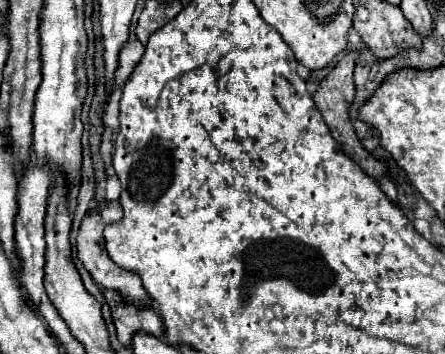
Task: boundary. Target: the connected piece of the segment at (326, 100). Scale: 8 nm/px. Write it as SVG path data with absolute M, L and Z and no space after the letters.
M353 49L351 53L345 53L343 59L331 69L331 73L327 77L323 77L319 83L317 83L317 91L313 95L313 101L317 105L317 111L323 115L333 139L339 143L339 147L343 149L345 155L349 155L367 175L371 175L373 179L381 177L381 175L387 175L387 167L377 161L375 157L371 157L365 147L359 143L357 135L355 135L355 129L351 125L351 119L349 119L349 113L347 113L347 107L349 103L353 101L353 93L355 93L355 85L353 85L353 69L355 69L355 61L361 57L361 51L359 49Z

